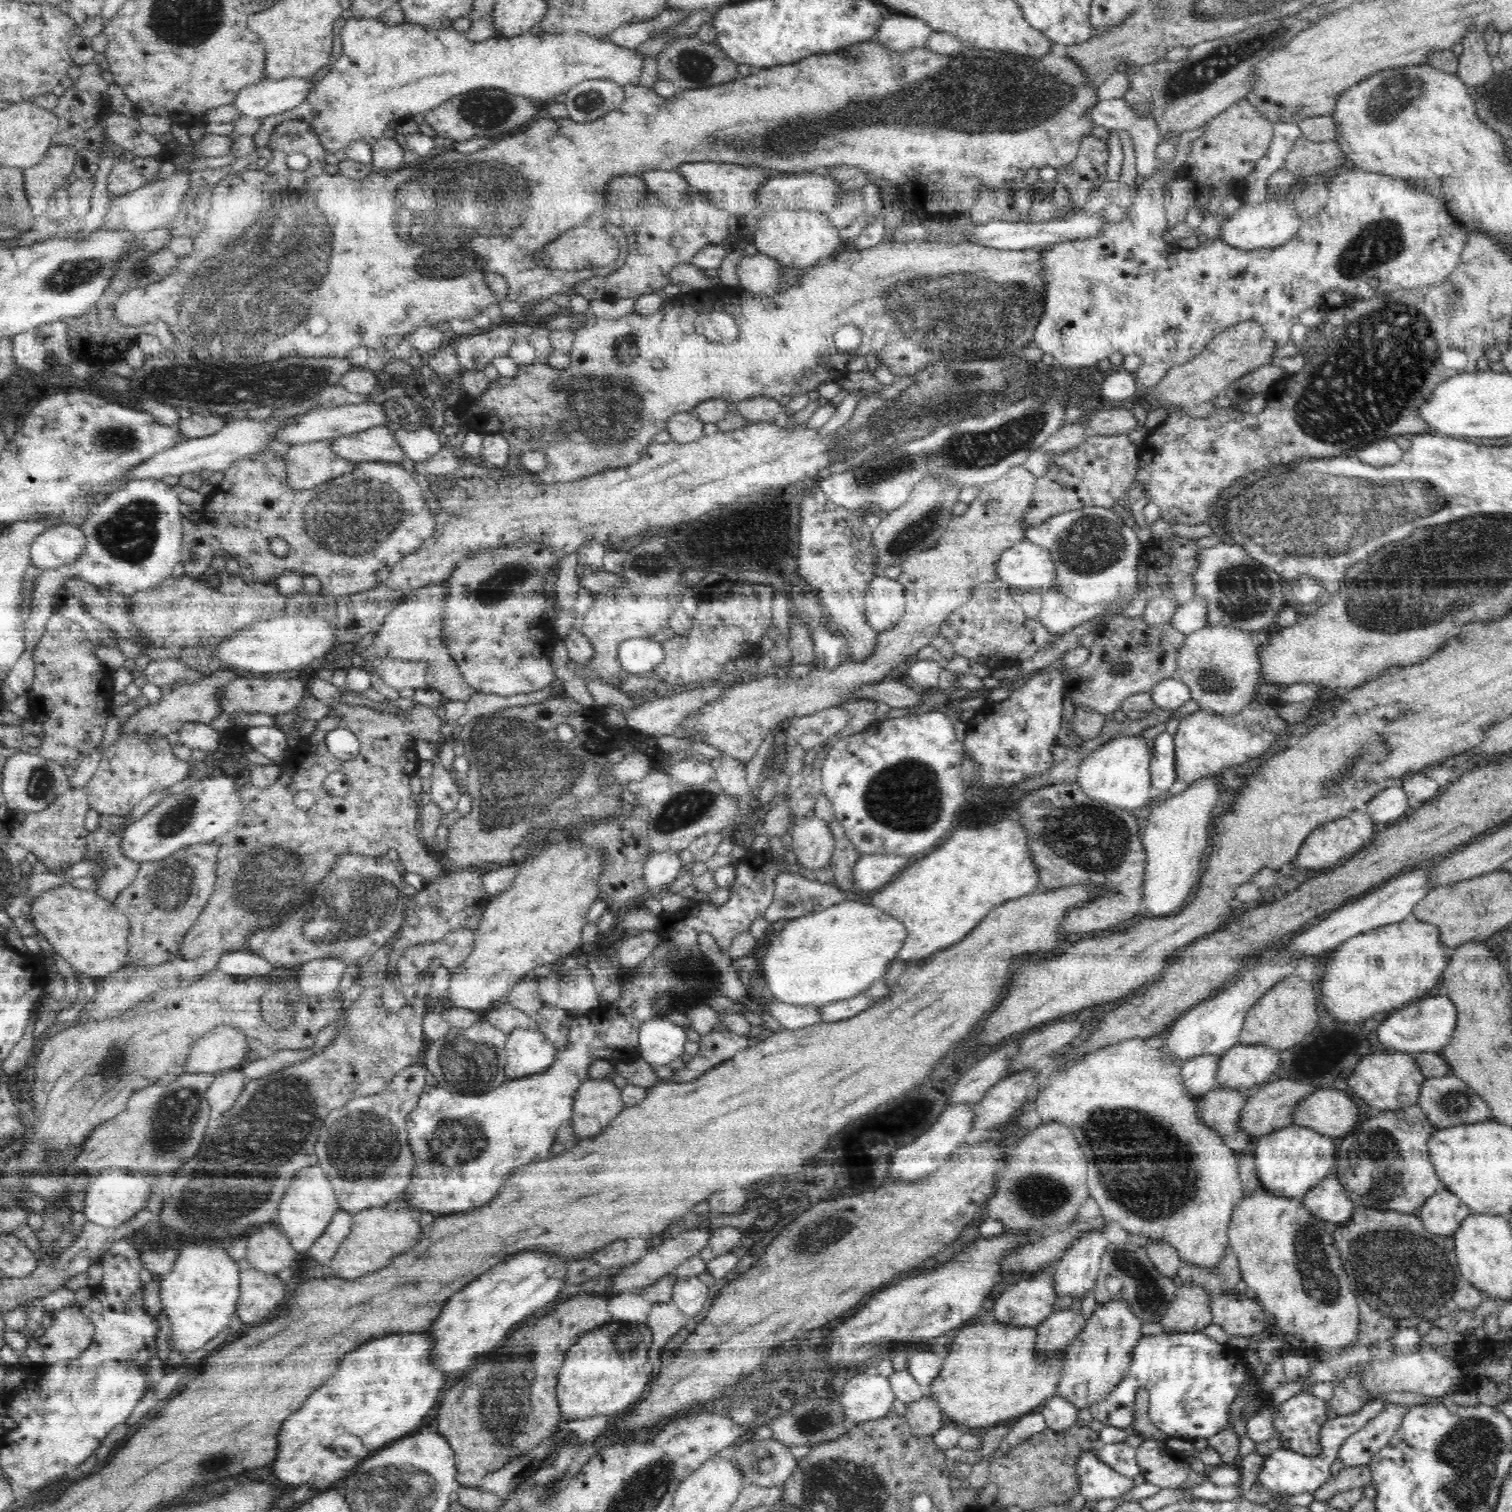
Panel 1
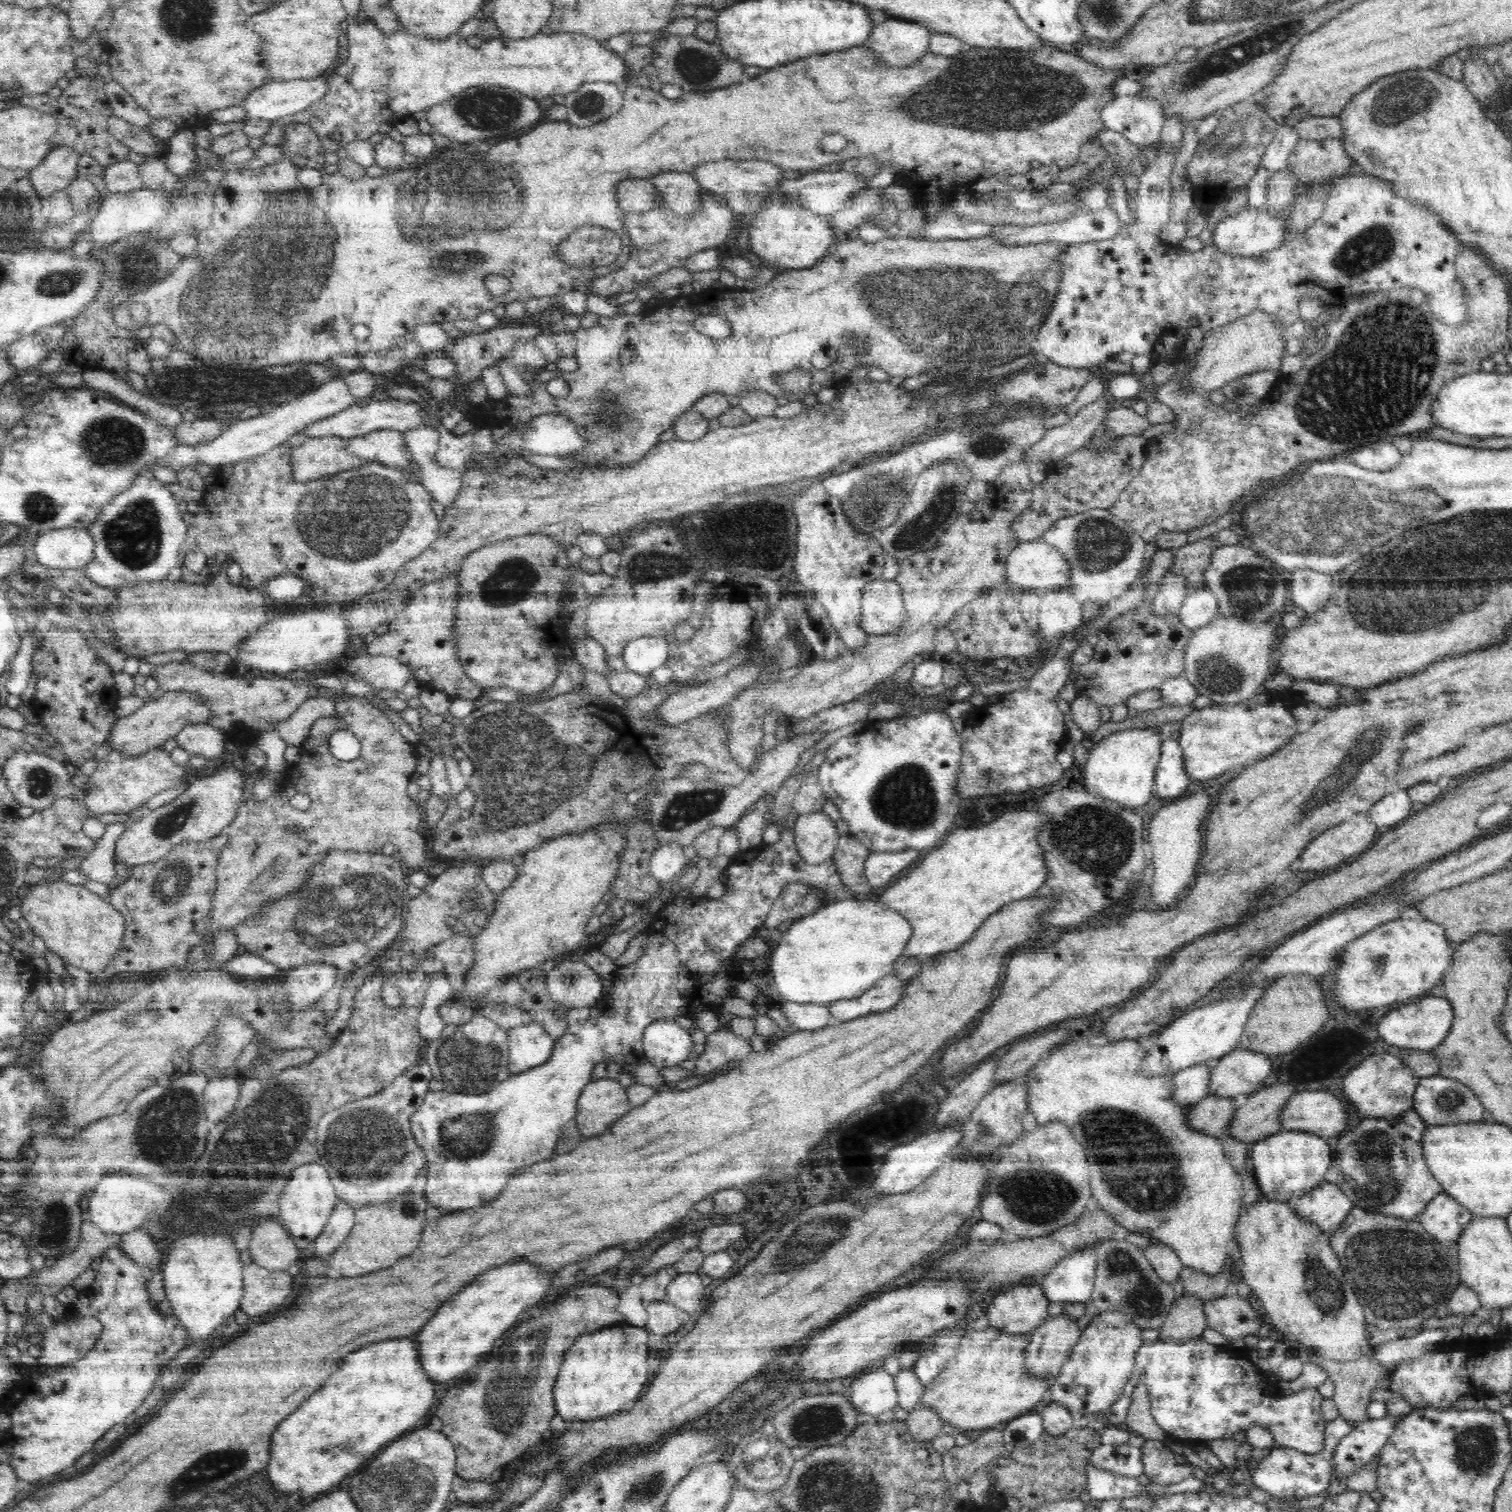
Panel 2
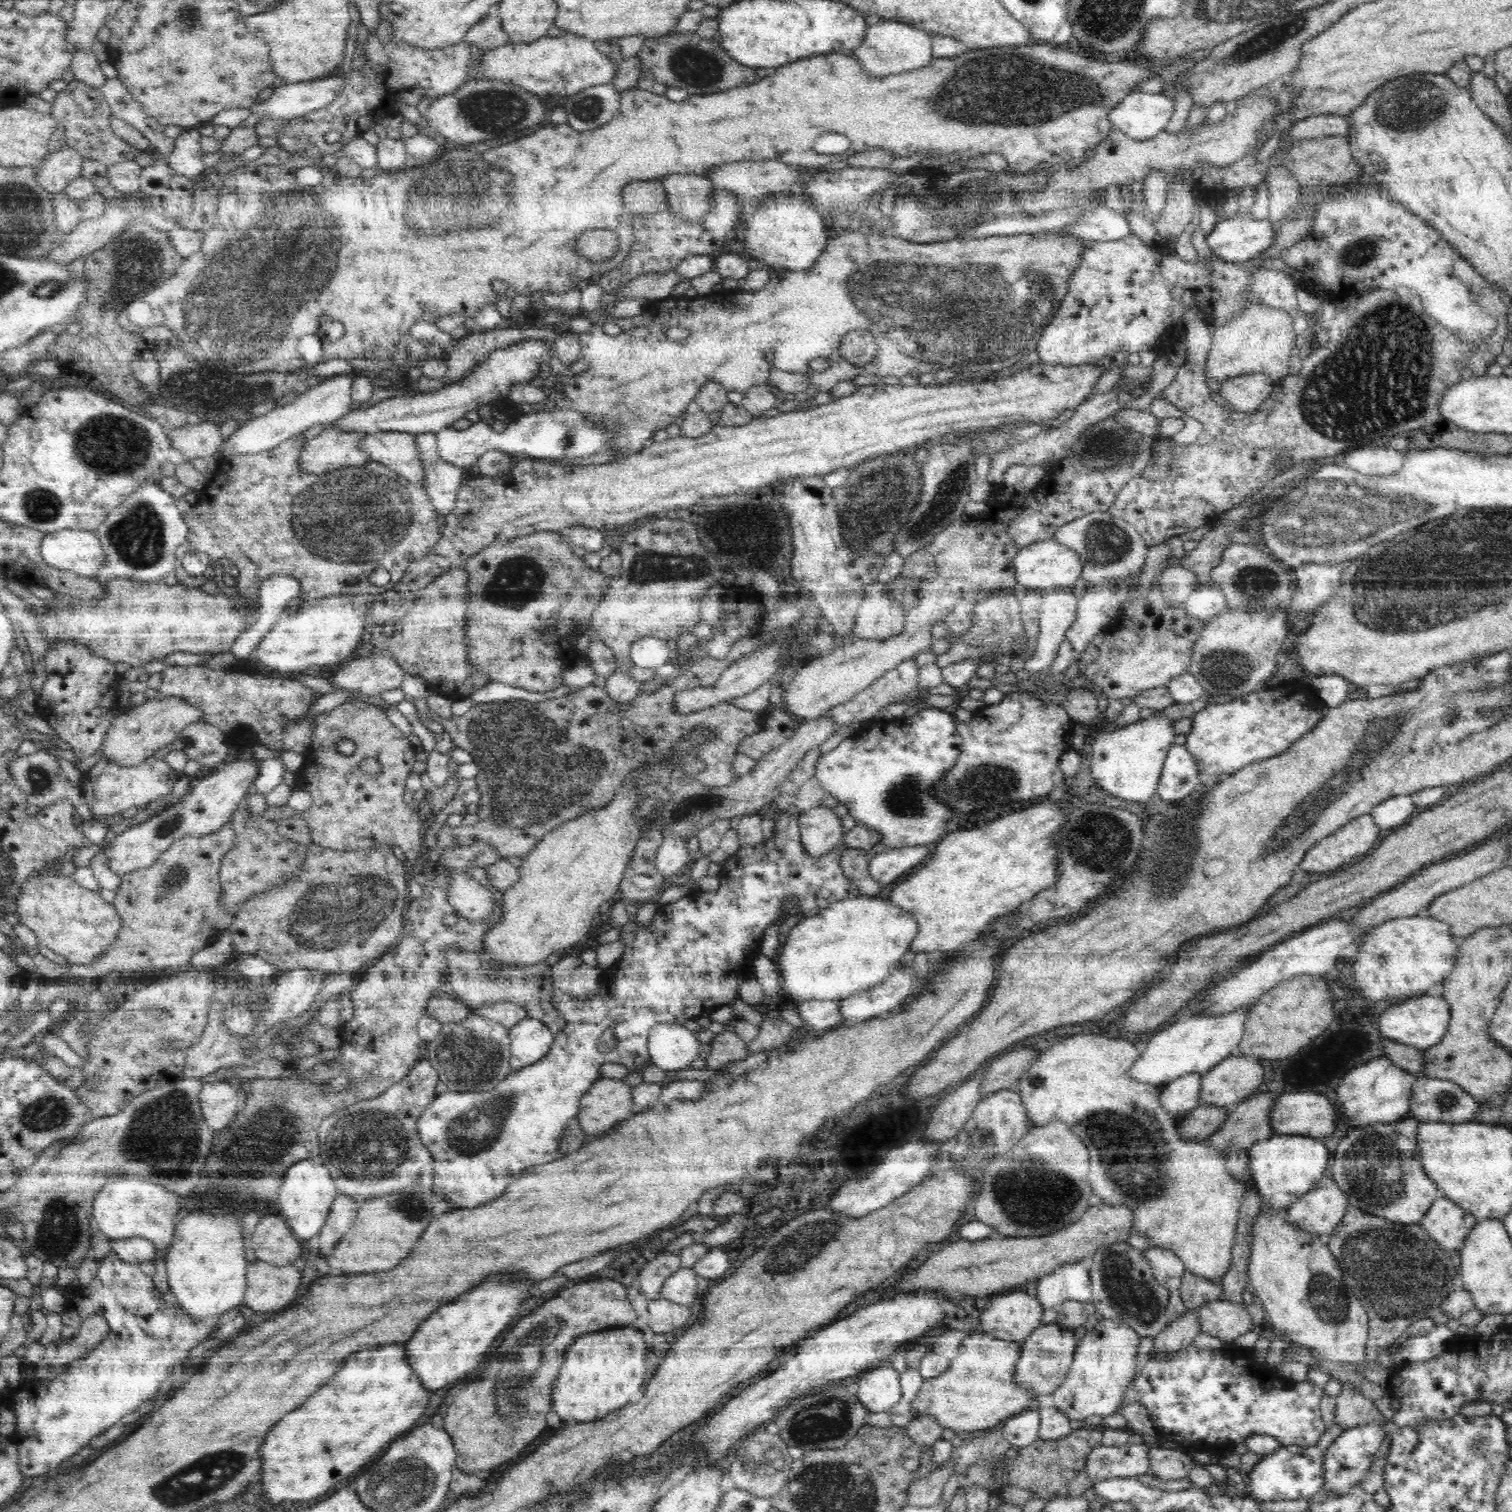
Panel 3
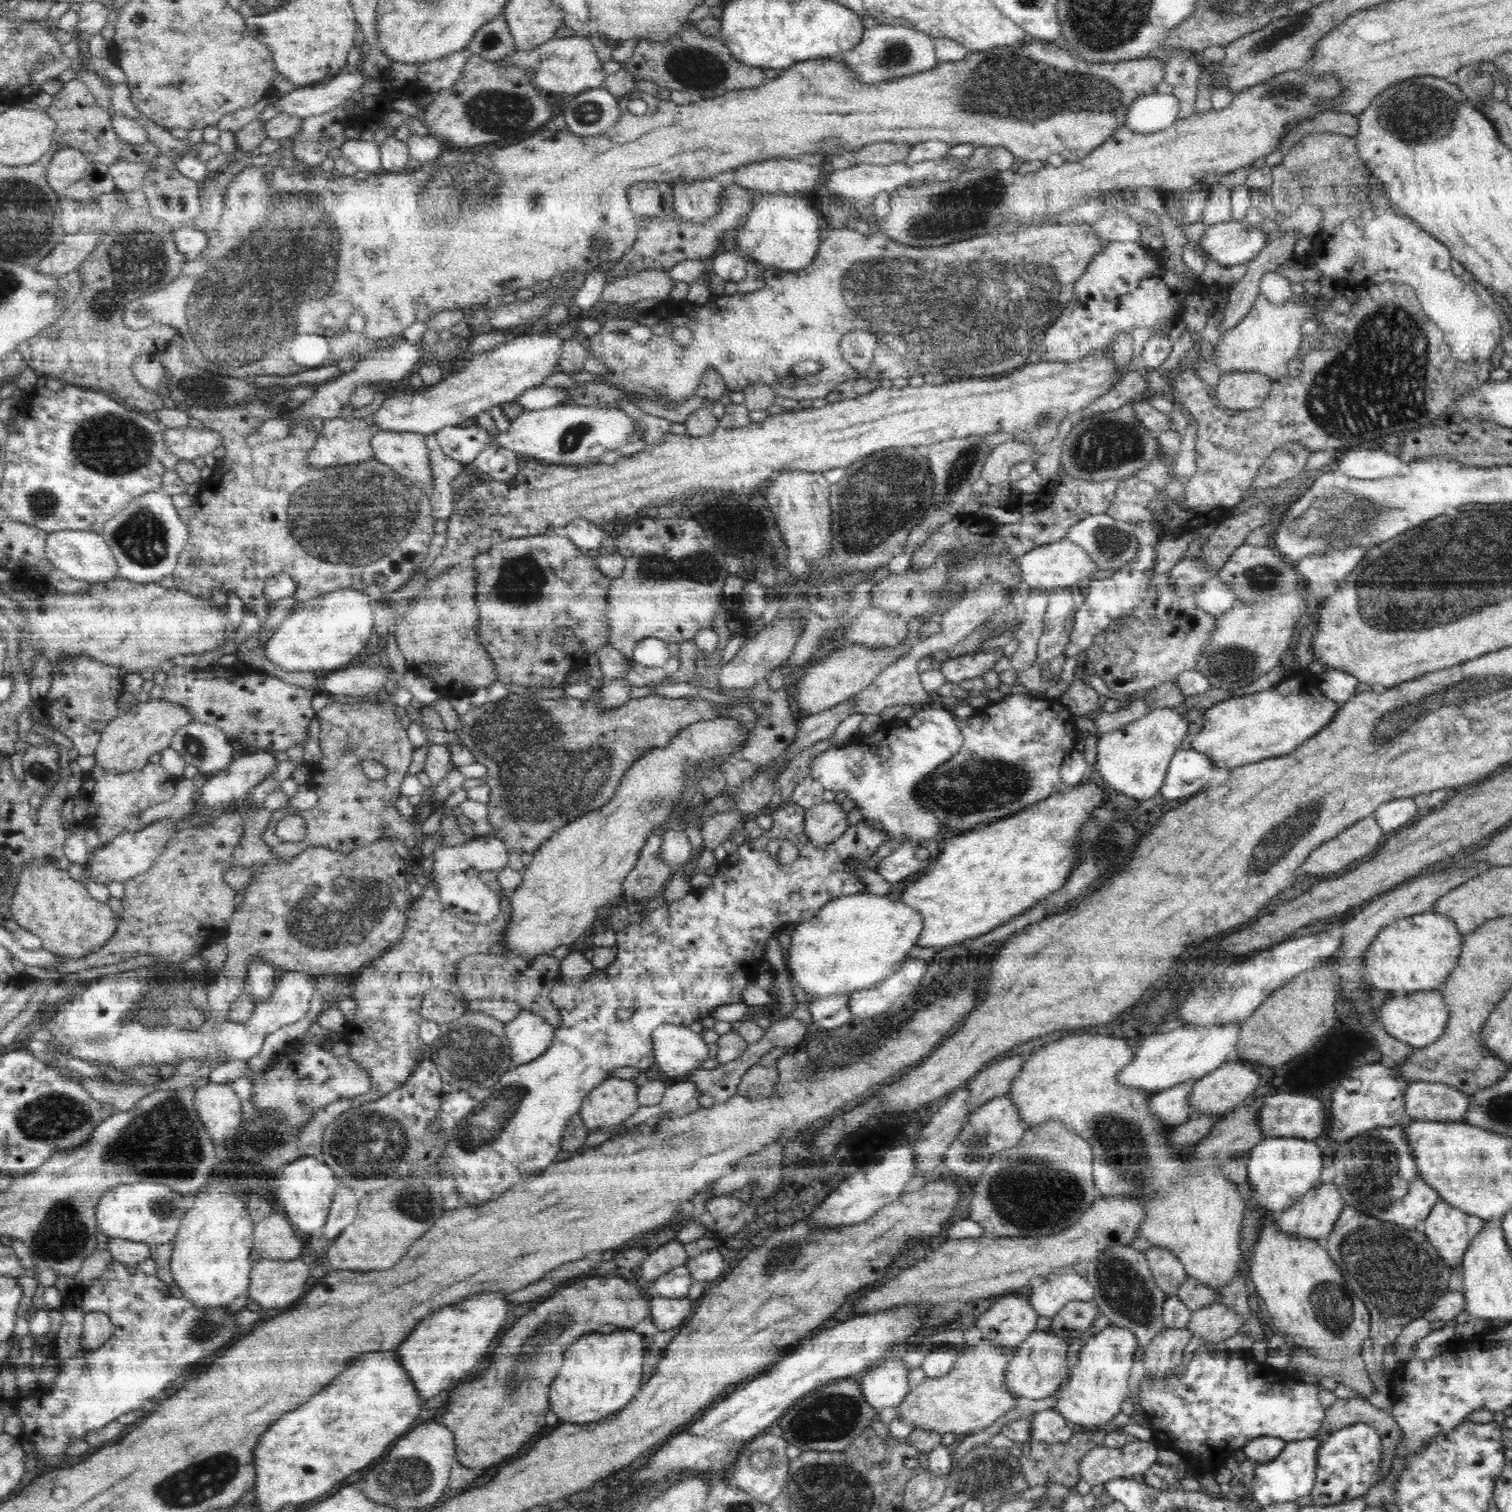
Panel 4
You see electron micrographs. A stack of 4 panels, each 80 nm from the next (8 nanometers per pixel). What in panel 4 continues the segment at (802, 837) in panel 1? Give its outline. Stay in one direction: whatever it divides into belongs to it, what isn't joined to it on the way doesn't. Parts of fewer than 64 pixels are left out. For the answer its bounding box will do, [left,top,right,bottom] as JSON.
[805,801,848,848]

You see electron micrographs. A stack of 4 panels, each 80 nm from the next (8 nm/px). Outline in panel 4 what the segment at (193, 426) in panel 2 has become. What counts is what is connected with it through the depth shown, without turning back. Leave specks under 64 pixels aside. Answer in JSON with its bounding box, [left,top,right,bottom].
[164,427,223,461]

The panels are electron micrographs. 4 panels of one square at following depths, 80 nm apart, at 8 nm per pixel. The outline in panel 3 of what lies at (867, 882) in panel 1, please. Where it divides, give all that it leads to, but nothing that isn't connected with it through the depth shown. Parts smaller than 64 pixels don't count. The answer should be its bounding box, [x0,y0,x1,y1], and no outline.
[868,846,930,886]

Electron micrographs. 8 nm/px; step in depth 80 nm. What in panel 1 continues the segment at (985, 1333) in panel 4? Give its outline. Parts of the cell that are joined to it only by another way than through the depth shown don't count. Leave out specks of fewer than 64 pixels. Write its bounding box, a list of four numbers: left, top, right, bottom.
[994,1266,1058,1327]

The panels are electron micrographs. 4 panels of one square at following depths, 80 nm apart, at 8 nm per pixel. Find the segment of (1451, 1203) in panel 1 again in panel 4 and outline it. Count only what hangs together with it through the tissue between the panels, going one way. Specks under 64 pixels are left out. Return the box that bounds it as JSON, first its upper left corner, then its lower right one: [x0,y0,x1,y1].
[1421,1199,1485,1267]

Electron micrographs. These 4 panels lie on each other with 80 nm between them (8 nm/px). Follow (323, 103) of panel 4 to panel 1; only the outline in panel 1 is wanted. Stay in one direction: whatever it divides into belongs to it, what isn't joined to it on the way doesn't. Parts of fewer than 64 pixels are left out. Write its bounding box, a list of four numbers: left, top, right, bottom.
[231,78,316,119]

